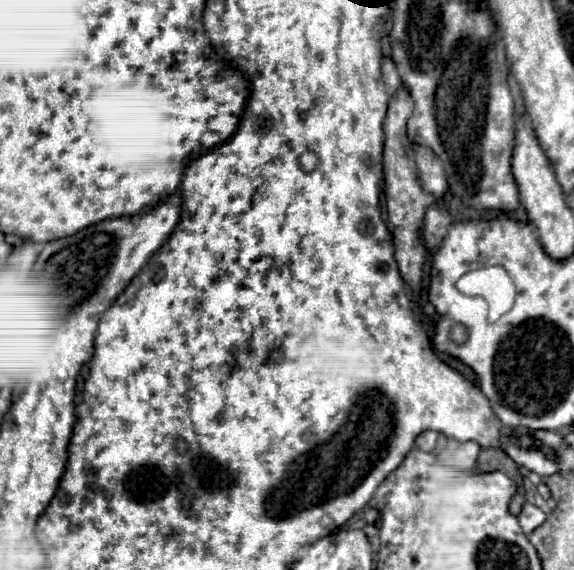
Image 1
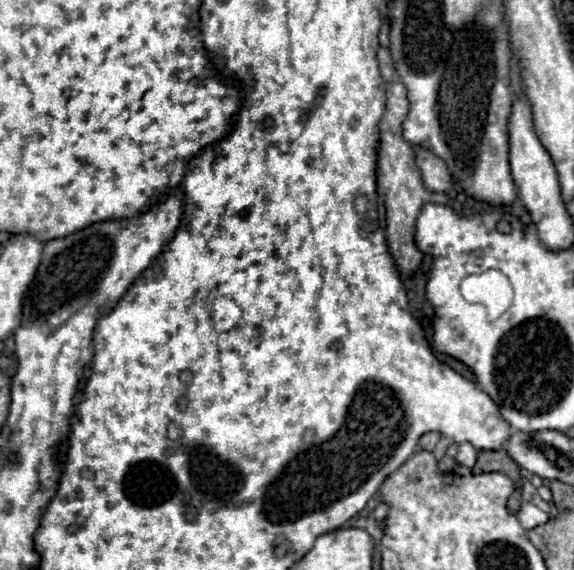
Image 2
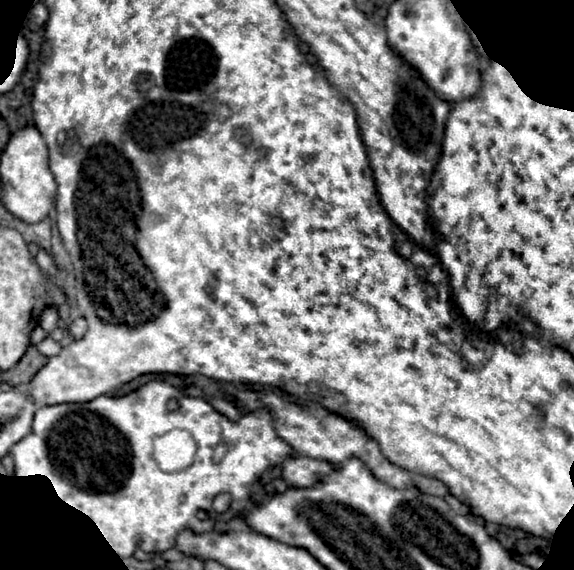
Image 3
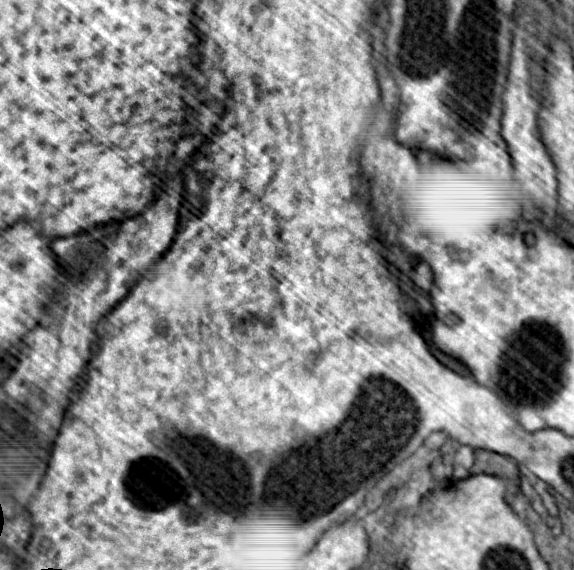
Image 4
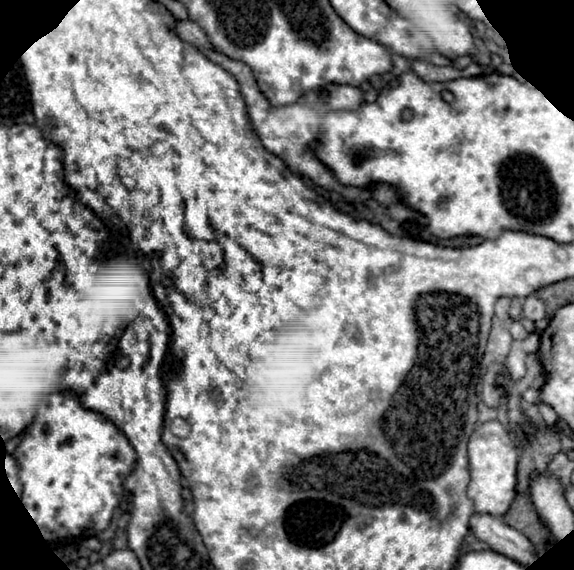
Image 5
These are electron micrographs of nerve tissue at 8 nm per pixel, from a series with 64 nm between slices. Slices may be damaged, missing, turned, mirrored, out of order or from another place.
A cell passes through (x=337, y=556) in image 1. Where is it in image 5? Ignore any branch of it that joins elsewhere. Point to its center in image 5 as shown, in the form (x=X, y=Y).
(x=493, y=454)

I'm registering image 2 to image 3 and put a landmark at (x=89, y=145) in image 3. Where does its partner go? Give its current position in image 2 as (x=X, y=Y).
(x=272, y=527)

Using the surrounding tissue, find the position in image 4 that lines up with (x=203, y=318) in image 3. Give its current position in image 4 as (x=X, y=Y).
(x=360, y=339)

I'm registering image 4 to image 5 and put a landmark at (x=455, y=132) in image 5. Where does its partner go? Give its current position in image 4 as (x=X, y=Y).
(x=514, y=273)

